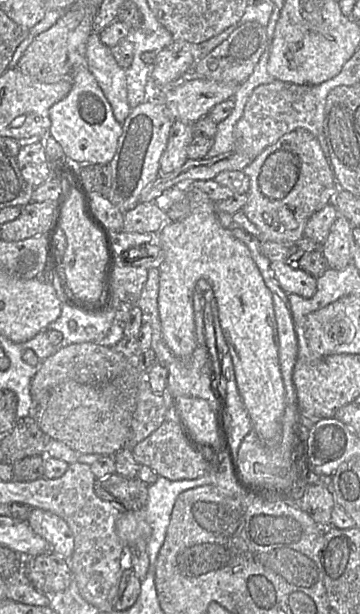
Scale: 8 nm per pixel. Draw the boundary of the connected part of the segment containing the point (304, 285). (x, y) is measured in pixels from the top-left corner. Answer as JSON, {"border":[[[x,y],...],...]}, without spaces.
{"border":[[[288,260],[273,261],[270,269],[284,292],[312,298],[317,291],[317,278]]]}

